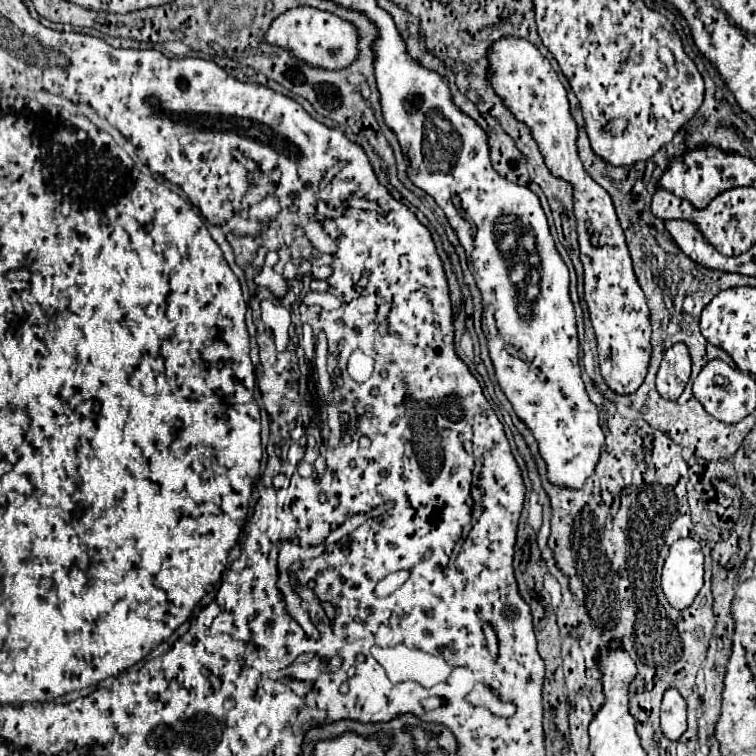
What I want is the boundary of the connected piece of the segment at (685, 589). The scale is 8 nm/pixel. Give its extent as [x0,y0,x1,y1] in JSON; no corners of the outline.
[662,538,704,610]

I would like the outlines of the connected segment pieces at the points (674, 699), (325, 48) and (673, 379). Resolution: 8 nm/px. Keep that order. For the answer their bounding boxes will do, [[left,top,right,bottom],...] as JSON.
[[662,688,686,740],[264,6,358,70],[656,344,690,400]]

